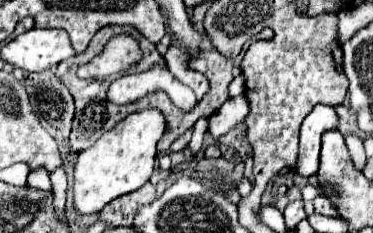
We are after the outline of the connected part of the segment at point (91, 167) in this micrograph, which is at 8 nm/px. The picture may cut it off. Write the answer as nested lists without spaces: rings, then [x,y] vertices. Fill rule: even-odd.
[[[138,110],[128,114],[92,148],[78,154],[74,166],[74,210],[78,214],[98,214],[108,202],[144,186],[154,170],[156,144],[166,130],[160,110]]]

